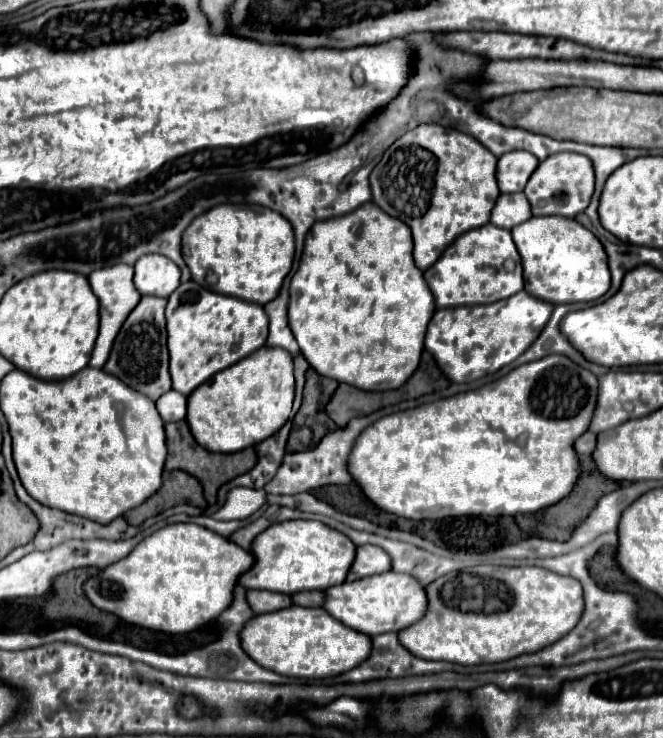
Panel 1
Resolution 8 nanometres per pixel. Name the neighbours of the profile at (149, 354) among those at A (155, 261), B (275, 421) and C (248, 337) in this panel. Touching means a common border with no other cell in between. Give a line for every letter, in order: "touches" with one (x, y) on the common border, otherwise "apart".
A: touches (154, 296)
B: apart
C: touches (166, 344)

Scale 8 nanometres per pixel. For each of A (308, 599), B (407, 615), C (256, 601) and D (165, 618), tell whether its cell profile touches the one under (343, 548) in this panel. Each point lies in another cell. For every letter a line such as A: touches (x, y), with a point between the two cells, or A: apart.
A: touches (307, 590)
B: touches (333, 585)
C: touches (270, 590)
D: touches (249, 567)

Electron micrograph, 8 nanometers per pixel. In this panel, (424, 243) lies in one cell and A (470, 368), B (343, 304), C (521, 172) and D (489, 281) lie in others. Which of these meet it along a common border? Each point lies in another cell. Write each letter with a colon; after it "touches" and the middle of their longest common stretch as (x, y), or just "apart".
A: apart
B: touches (407, 226)
C: touches (496, 178)
D: touches (452, 242)

